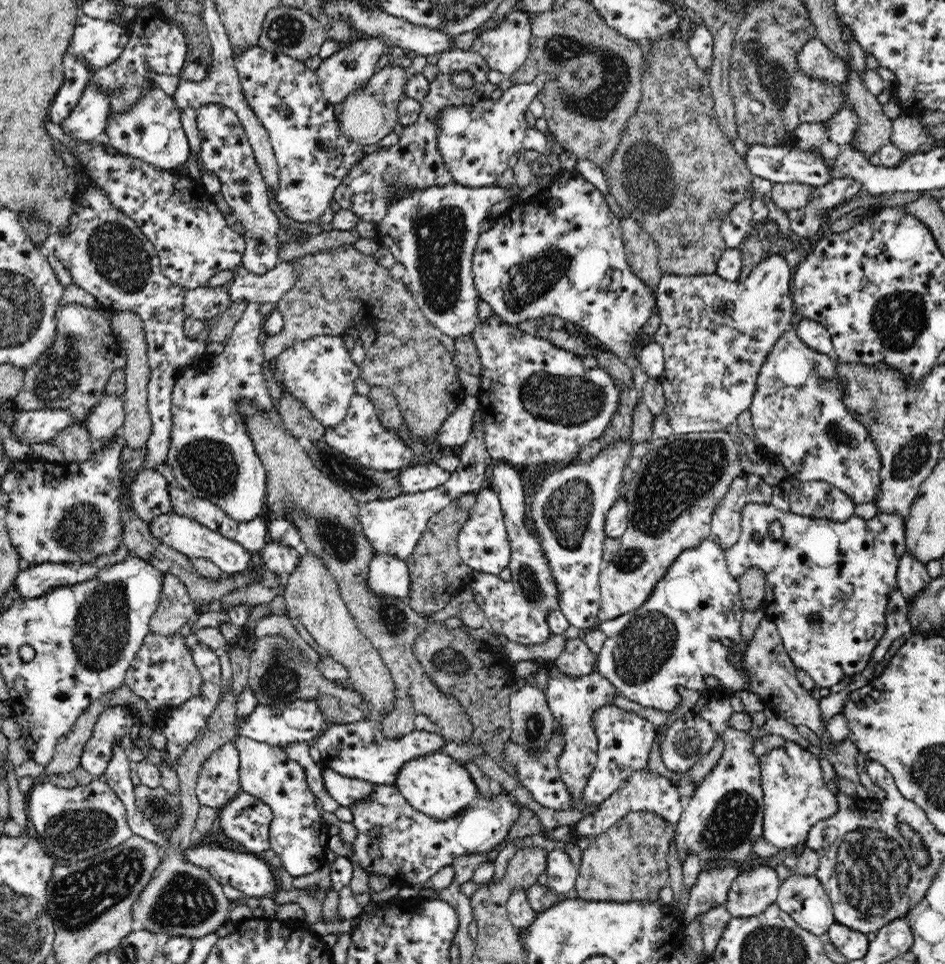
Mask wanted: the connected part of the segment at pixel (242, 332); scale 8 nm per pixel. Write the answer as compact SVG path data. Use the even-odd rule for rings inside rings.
M262 302L248 303L234 326L231 337L224 344L222 354L205 354L190 368L183 369L175 380L171 396L170 444L164 462L178 485L198 498L217 504L230 518L242 522L252 520L262 512L262 504L266 498L266 471L247 431L245 417L237 406L244 401L250 403L258 413L262 411L264 415L269 415L276 411L279 414L278 402L272 399L262 373L264 363L269 361L264 357L264 346L258 343L258 334L262 332L266 320L260 313L261 306Z

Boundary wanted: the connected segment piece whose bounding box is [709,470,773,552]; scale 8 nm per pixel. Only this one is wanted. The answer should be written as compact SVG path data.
M742 470L741 473L732 480L730 486L728 486L728 492L724 495L724 498L720 501L720 504L714 508L714 514L712 514L711 530L709 539L720 545L722 551L726 551L731 548L732 545L739 539L741 533L741 514L742 508L748 503L756 502L770 503L773 495L773 487L766 484L762 477L747 473Z

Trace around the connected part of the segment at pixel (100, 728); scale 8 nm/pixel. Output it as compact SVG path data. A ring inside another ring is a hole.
M121 705L106 708L100 713L92 736L84 744L79 762L94 778L105 774L112 758L114 738L122 738L126 732L130 733L134 724L141 723L141 720L132 716L136 716L136 712Z

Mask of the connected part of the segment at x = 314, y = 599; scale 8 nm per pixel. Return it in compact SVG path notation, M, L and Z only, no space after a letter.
M303 545L298 550L301 551L299 564L283 584L288 617L304 625L314 640L324 650L328 650L335 661L348 669L346 687L360 693L371 706L367 716L379 720L384 712L394 708L392 702L395 700L396 689L392 675L384 666L377 648L360 633L350 608L342 599L342 591L334 579L334 572L330 572L318 554L306 550Z

